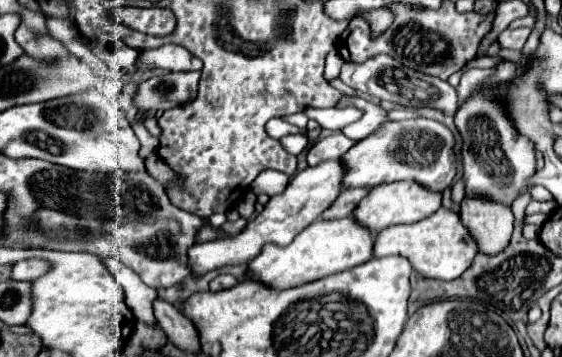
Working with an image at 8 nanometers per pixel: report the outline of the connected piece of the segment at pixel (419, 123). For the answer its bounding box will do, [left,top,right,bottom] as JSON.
[343,118,457,192]

